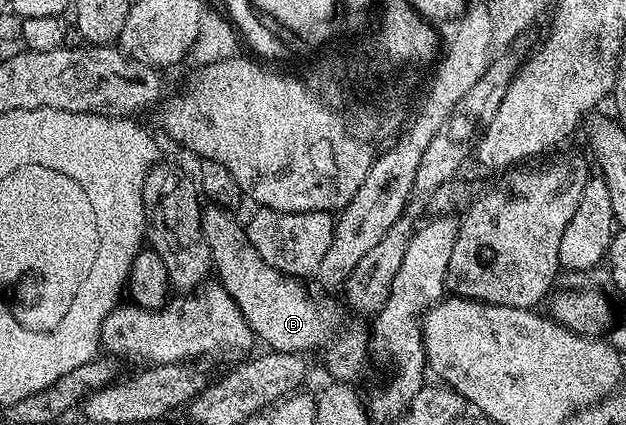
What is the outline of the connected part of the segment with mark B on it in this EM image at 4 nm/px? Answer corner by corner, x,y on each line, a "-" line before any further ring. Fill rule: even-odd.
209,202
201,210
201,229
203,238
207,238
207,246
211,250
213,259
213,272
216,279
231,294
231,298
239,306
243,318
251,326
254,337
261,340
275,352
295,352
310,354
317,352
320,348
325,348
325,364
329,367
329,372
334,381
353,382
356,376
365,368
365,359
371,356
371,336
361,324
344,324
341,321
341,312
329,300
317,301
307,289
302,281
295,276
288,276
263,262
259,258
259,250
251,246
249,233
246,225
241,224
233,217
234,213
228,208
220,208
218,204

